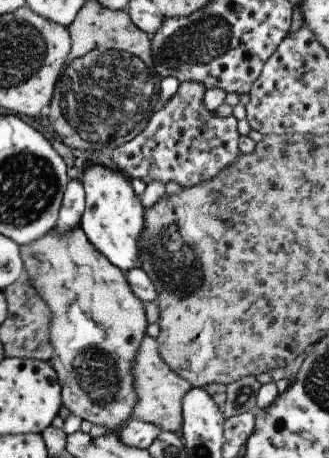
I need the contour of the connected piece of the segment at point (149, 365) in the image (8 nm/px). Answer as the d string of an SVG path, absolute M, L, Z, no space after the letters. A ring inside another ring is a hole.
M147 335L141 338L132 359L132 386L136 402L131 410L131 417L158 425L163 432L174 432L180 429L182 422L181 400L191 387L187 381L169 369L169 366L159 357L155 338Z

